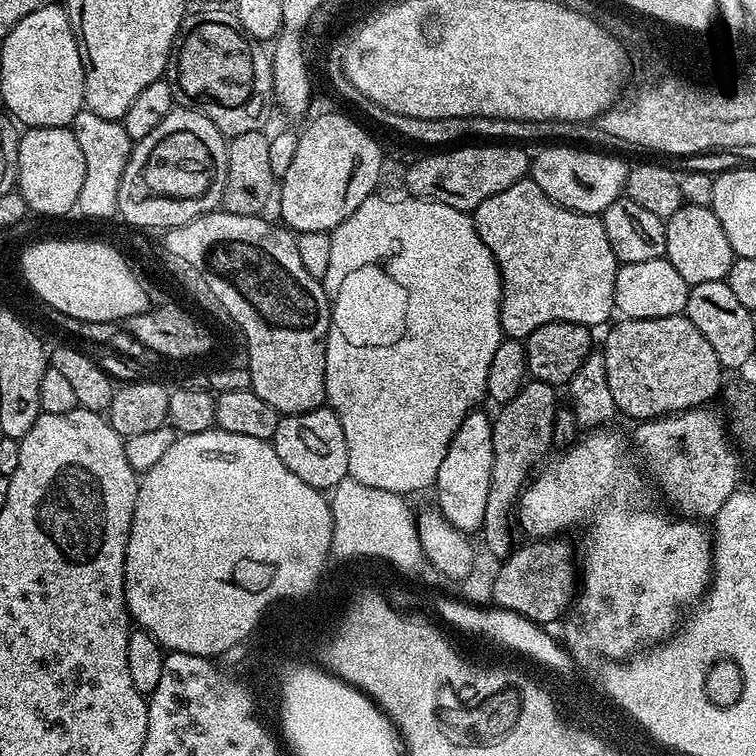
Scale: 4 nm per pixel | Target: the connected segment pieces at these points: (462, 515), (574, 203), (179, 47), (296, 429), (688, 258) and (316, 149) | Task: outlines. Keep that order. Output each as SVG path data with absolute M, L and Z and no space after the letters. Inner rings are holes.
M473 410L458 426L442 466L438 466L434 493L435 507L450 526L460 532L479 532L486 514L486 498L490 498L490 474L494 470L494 442L489 413Z
M552 146L541 147L544 149L531 157L530 179L542 186L542 194L549 196L554 203L575 212L603 214L610 202L621 199L628 177L629 161L619 160L616 154L589 150L584 146L548 147Z
M204 8L201 12L189 11L172 43L172 53L168 59L166 79L172 99L179 107L193 108L200 112L226 138L238 134L259 132L274 108L272 62L265 45L252 39L240 25L235 11L224 8Z
M321 406L302 414L281 415L270 443L286 470L298 474L306 486L331 490L348 476L346 434L342 434L342 422L338 422L338 414L332 408Z
M684 204L674 216L667 217L664 229L666 258L674 266L674 270L682 274L682 278L689 286L727 277L734 257L730 250L730 241L722 231L722 222L718 222L718 218L712 215L711 207Z
M324 112L299 133L298 151L286 174L278 180L279 219L283 227L296 234L331 233L377 191L384 156L379 142L359 124L359 119L356 120L340 112Z

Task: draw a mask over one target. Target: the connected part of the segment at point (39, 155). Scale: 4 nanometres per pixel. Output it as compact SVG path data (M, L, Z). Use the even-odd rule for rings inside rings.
M71 127L63 128L28 128L20 137L18 146L18 170L16 183L22 198L28 204L29 213L37 212L40 216L64 216L75 209L78 194L82 190L82 182L86 178L86 158L82 158L82 150L78 146L78 138L74 138Z

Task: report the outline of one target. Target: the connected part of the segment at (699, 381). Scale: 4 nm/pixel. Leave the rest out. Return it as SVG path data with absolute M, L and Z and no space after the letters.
M681 314L670 318L641 320L624 318L619 322L621 324L613 323L607 329L608 337L604 340L602 351L606 358L606 382L610 382L610 394L621 417L629 416L632 422L647 422L656 420L659 416L669 416L675 412L685 412L707 405L715 396L717 399L722 388L722 369L718 362L718 354L714 354L710 342L702 338L698 326L694 326L694 322L690 322L687 316Z

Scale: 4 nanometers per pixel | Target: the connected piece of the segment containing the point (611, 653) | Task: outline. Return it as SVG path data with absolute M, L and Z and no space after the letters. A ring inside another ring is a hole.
M601 426L589 431L587 434L581 435L571 446L565 447L561 451L564 452L561 456L554 457L555 455L553 455L524 485L515 510L515 515L518 517L518 528L521 528L528 535L525 537L528 538L552 538L557 534L563 533L560 532L563 528L572 528L575 524L581 524L584 527L582 575L578 580L578 591L562 620L562 625L564 624L562 643L570 651L576 662L596 660L599 656L602 658L601 661L604 662L623 662L633 654L647 649L649 646L659 645L669 639L677 631L678 625L681 623L680 611L687 604L693 603L692 605L695 605L707 593L708 585L712 579L712 537L709 529L705 525L703 528L700 525L703 523L697 522L695 519L685 518L679 514L671 516L668 512L659 512L658 509L652 508L652 500L648 497L648 488L640 474L641 469L639 467L636 469L628 458L628 452L630 453L629 441L625 437L623 440L618 433L611 432L610 429L611 427Z

